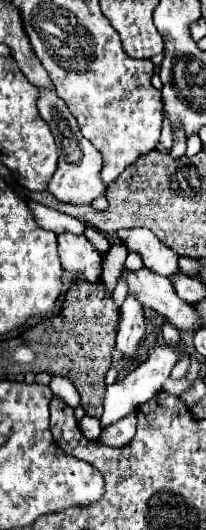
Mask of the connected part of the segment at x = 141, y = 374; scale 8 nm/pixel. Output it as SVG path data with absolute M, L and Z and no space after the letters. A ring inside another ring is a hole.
M178 342L178 346L168 346L168 344L158 344L154 348L150 348L150 354L146 358L146 362L142 362L132 374L128 374L124 380L114 382L112 386L106 388L106 404L104 404L104 414L102 414L102 426L110 426L114 422L118 422L122 416L130 414L136 410L138 404L148 402L158 390L162 390L162 384L170 378L172 368L176 366L176 362L180 360L180 356L188 356L188 348L184 342Z

